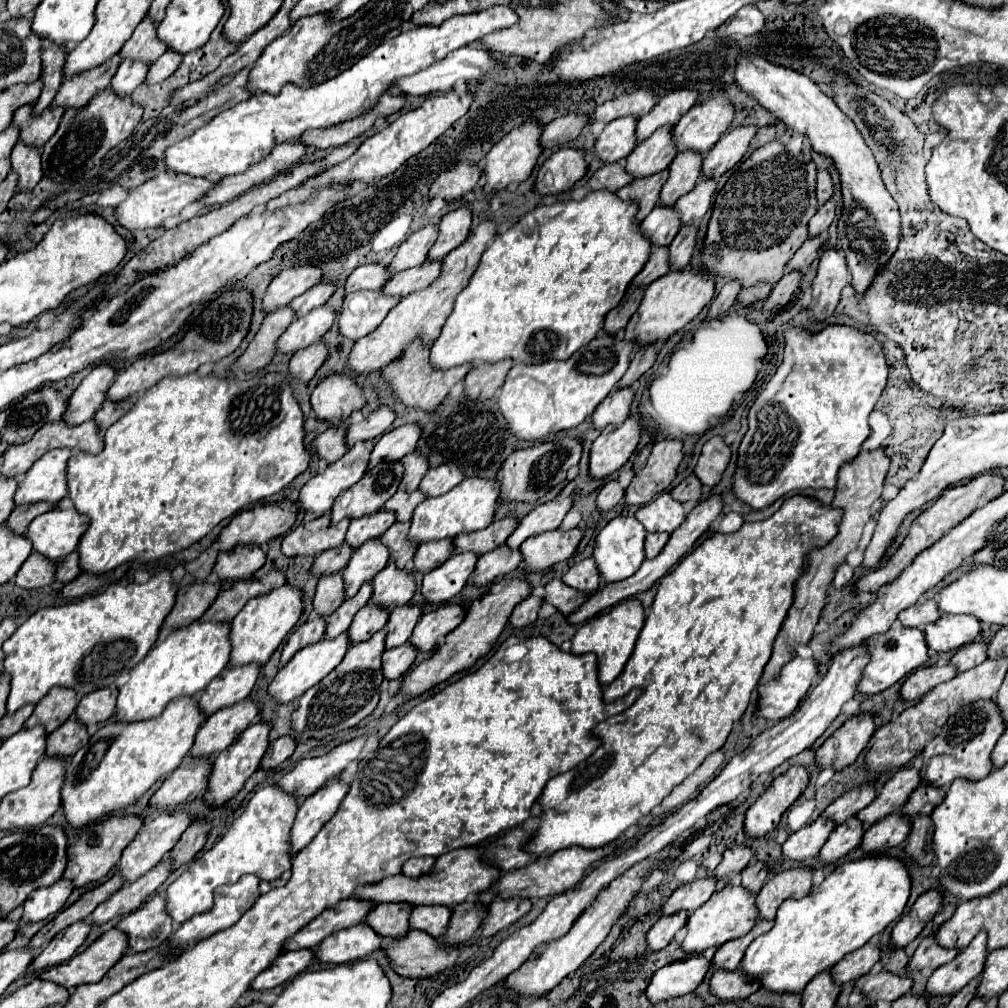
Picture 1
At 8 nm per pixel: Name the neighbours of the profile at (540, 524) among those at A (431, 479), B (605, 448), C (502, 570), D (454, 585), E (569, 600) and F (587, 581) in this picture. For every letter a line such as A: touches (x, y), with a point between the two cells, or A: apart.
A: apart
B: apart
C: touches (510, 547)
D: apart
E: apart
F: apart

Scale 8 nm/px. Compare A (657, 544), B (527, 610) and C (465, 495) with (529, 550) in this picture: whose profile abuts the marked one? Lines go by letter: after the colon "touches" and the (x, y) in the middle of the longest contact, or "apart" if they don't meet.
A: apart
B: apart
C: apart

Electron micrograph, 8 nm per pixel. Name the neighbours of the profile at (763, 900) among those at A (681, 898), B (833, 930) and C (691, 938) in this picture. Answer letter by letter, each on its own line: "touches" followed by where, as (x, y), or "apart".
A: apart
B: touches (788, 899)
C: touches (756, 907)

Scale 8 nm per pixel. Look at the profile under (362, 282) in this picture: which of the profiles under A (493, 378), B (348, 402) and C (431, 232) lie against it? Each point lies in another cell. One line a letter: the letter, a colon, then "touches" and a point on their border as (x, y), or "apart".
A: apart
B: apart
C: touches (387, 270)

